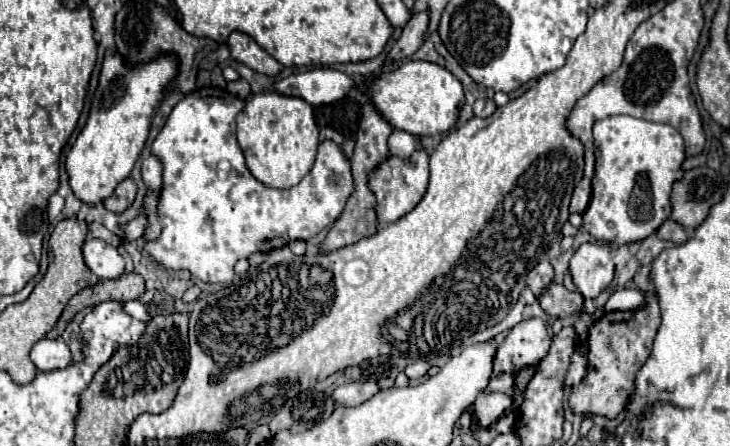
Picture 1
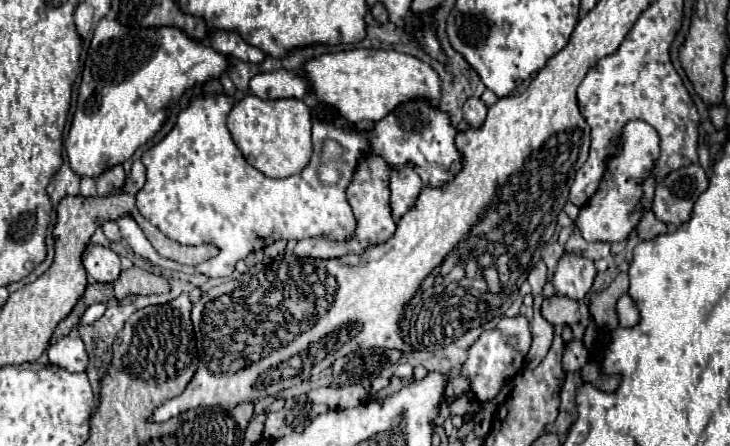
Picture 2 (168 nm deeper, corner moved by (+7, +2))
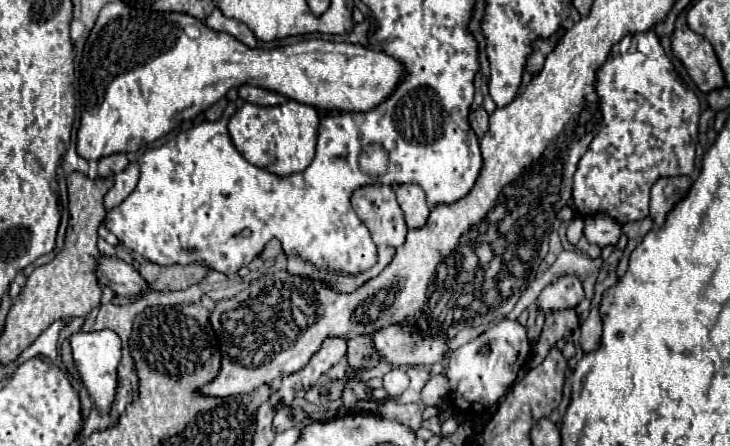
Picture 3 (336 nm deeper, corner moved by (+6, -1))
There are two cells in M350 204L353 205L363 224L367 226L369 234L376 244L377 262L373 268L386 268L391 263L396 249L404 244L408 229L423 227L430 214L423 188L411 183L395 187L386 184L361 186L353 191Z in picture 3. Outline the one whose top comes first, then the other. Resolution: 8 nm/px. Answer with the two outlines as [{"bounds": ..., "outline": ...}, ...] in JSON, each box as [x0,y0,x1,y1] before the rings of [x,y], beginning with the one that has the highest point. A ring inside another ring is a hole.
[{"bounds":[394,183,430,229],"outline":[[[404,183],[395,186],[394,192],[408,229],[423,227],[430,214],[423,188],[418,184]]]},{"bounds":[350,184,408,268],"outline":[[[371,184],[361,186],[353,191],[350,204],[353,205],[356,214],[359,216],[363,224],[367,226],[369,234],[376,244],[377,262],[373,268],[386,268],[391,263],[396,249],[404,244],[408,226],[402,215],[401,207],[397,203],[395,187],[386,184]]]}]

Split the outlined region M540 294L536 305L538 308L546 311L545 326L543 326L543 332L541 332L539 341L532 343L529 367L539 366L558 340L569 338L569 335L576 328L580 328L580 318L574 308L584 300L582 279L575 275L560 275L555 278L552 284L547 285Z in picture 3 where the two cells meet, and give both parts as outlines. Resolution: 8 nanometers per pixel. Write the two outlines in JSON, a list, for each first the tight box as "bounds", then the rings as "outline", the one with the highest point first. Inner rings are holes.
[{"bounds":[536,275,584,311],"outline":[[[560,275],[540,294],[536,305],[543,311],[576,308],[584,300],[582,279],[575,275]]]},{"bounds":[528,308,580,366],"outline":[[[574,308],[546,311],[545,326],[543,326],[539,341],[532,343],[528,366],[539,366],[558,340],[569,338],[576,328],[580,328],[579,319]]]}]

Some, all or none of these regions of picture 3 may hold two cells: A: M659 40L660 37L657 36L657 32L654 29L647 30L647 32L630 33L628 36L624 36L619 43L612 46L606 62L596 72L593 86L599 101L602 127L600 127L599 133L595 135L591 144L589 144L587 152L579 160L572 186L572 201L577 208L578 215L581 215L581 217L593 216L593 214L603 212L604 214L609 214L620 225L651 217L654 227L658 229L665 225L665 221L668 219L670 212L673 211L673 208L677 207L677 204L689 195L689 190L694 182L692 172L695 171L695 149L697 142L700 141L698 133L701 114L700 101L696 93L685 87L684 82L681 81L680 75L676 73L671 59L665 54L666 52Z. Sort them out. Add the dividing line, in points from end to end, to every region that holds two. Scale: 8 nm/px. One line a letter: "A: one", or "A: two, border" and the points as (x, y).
A: two, border (691, 175), (679, 174), (660, 178), (650, 188), (649, 216)

